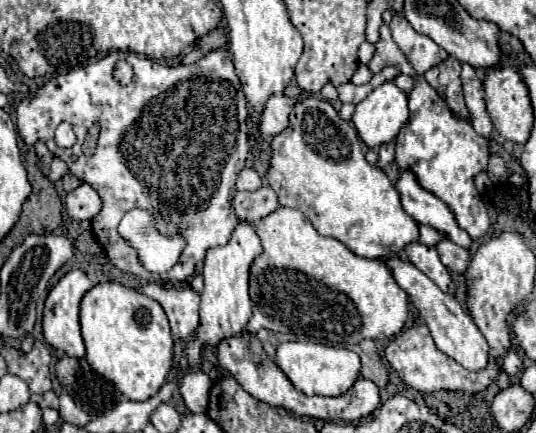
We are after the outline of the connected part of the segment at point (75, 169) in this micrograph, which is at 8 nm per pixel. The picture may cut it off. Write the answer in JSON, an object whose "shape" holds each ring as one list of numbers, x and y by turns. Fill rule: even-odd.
{"shape":[[218,48,208,52,196,64,158,64,148,58,138,58,134,52,110,52,106,58,74,66,68,74,54,76,46,84,38,86,30,92,18,106,18,134,26,144,36,144,36,140,44,142,48,150,66,162,72,176,90,184,98,196,102,198,102,210,92,220,92,232,96,240,106,250,110,262,134,276,148,278,148,280,162,280,162,282,182,282,194,274,194,268,204,260,206,250,212,246,224,246,230,240,238,218,232,208,232,198,236,194,236,176,246,166,246,158,250,154,248,144,248,124,246,124,246,100,234,72,232,54,230,50],[118,60,126,60,132,70,134,78,130,84,120,84,114,78,114,68],[60,122,68,122,74,128,76,144,72,148,60,148,54,142,54,130],[98,124,98,142,92,156,84,156,82,142,88,130],[132,208,146,208,154,214,158,232,174,234,184,232,186,236,186,250,182,252,178,264,170,272,164,274,150,274,140,262,138,252,118,234,118,222,122,216]]}

